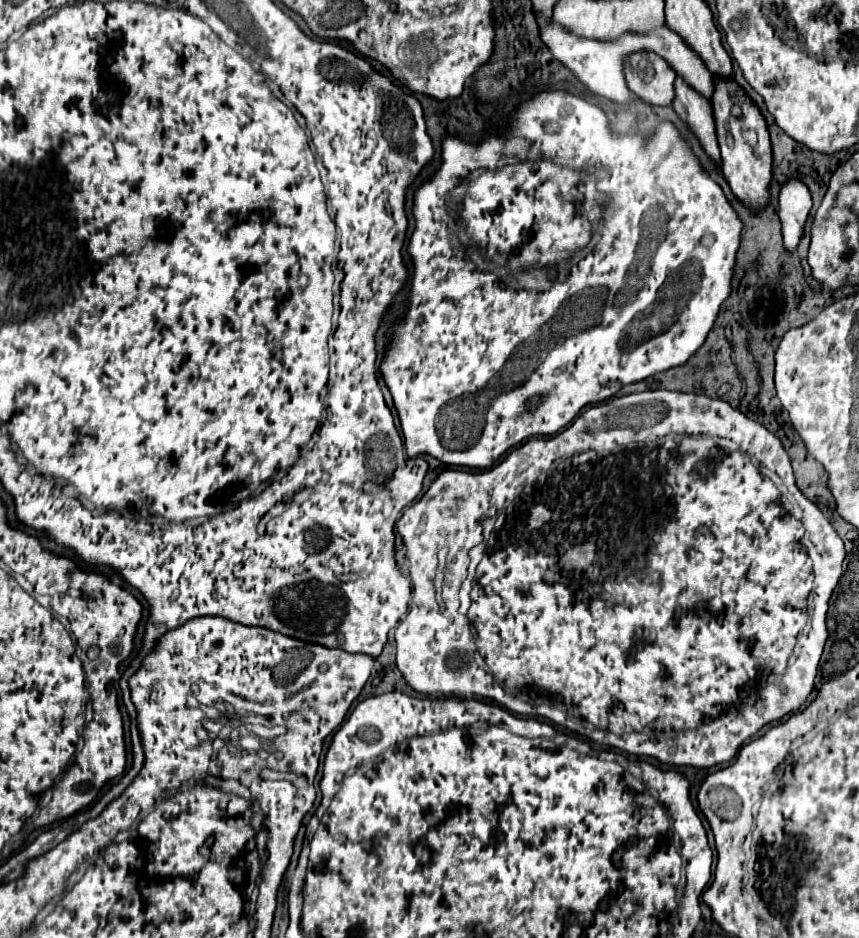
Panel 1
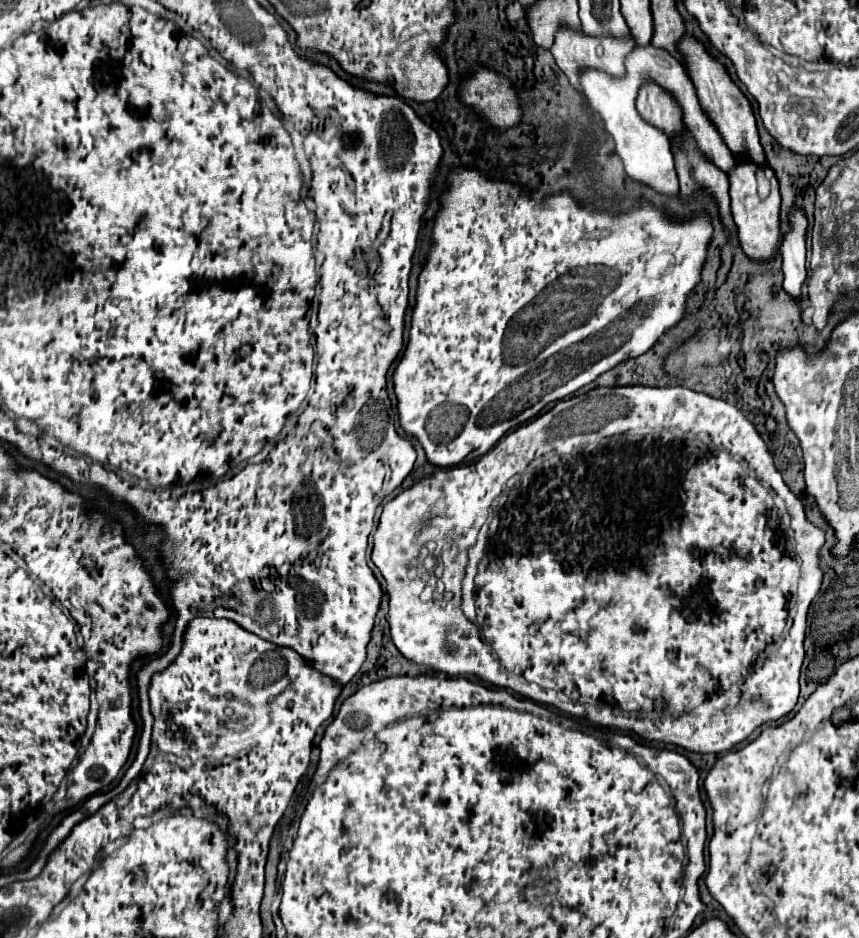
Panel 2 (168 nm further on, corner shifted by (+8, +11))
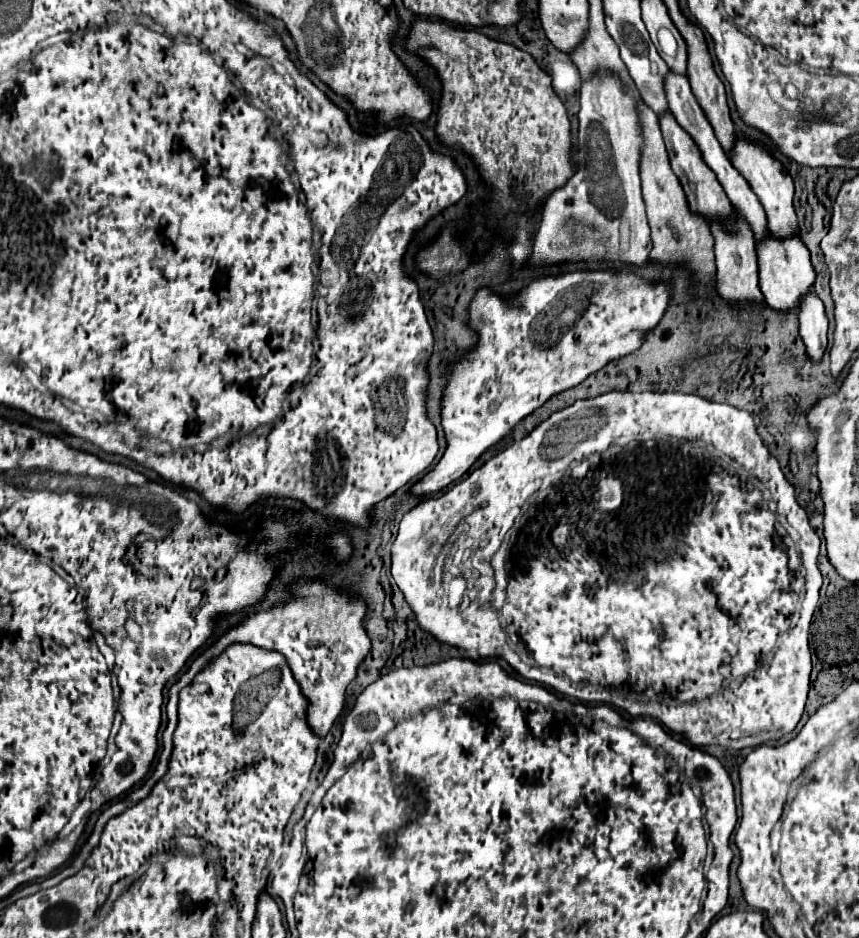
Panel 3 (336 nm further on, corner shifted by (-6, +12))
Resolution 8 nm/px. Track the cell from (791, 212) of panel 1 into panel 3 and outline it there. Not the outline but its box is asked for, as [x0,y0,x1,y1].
[799,292,827,362]

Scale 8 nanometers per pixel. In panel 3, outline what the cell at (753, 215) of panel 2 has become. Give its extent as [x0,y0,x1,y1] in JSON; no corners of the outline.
[757,236,815,312]

